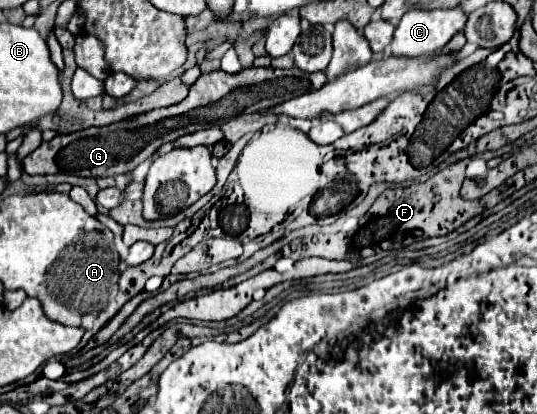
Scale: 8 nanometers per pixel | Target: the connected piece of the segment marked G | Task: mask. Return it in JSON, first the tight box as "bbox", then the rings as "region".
{"bbox":[23,67,327,177],"region":[[[249,67],[233,75],[225,71],[203,73],[191,85],[189,95],[181,103],[139,113],[135,117],[105,127],[89,127],[67,135],[57,135],[51,141],[43,141],[31,155],[25,157],[23,163],[27,165],[27,173],[33,175],[71,173],[81,177],[115,177],[121,173],[131,173],[139,163],[151,159],[153,153],[163,143],[175,141],[185,133],[195,133],[199,129],[221,125],[237,117],[239,113],[265,111],[273,107],[273,103],[281,103],[285,99],[295,99],[309,91],[317,91],[325,83],[327,79],[323,73],[305,73],[297,67],[293,69]]]}

